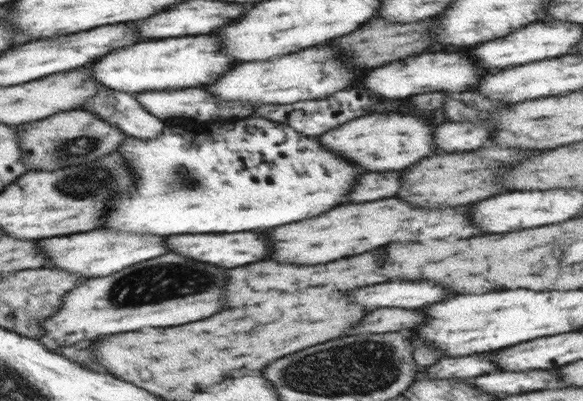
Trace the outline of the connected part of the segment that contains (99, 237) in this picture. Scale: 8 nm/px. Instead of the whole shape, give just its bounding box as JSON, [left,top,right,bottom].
[37,230,168,278]

